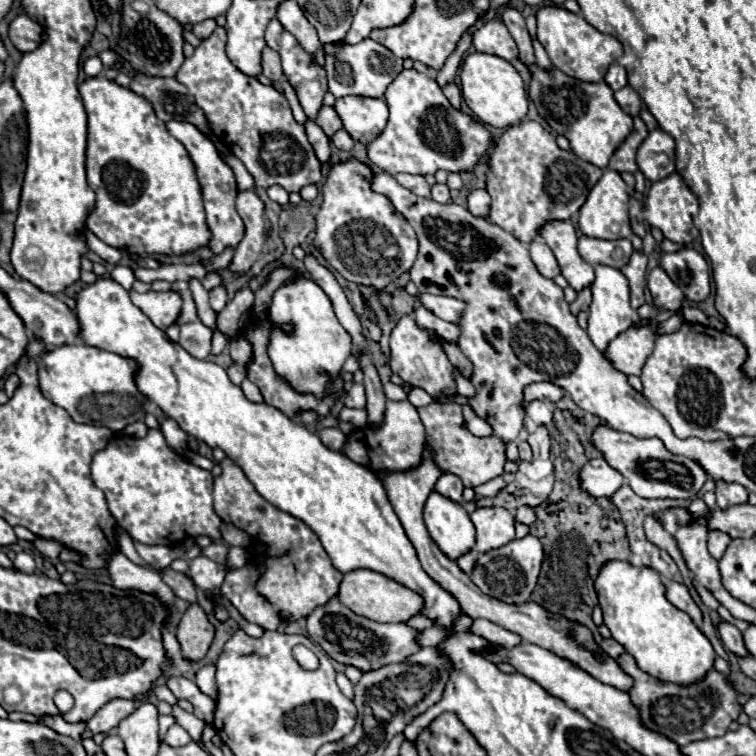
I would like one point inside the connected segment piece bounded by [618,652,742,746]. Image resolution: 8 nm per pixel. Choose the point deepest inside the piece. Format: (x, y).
(702, 710)

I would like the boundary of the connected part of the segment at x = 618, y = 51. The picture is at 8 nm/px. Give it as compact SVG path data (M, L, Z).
M542 6L536 12L536 22L538 42L548 52L552 64L572 78L584 82L602 82L608 66L622 56L622 44L614 36L598 32L582 16L572 14L562 6Z

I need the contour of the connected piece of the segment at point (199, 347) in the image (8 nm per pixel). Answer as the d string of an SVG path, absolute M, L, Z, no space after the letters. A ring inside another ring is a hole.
M188 322L180 326L180 340L178 344L190 352L192 356L204 360L210 354L210 340L212 340L212 330L206 328L202 322Z

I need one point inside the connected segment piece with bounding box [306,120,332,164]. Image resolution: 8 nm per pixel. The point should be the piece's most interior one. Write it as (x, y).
(321, 142)

